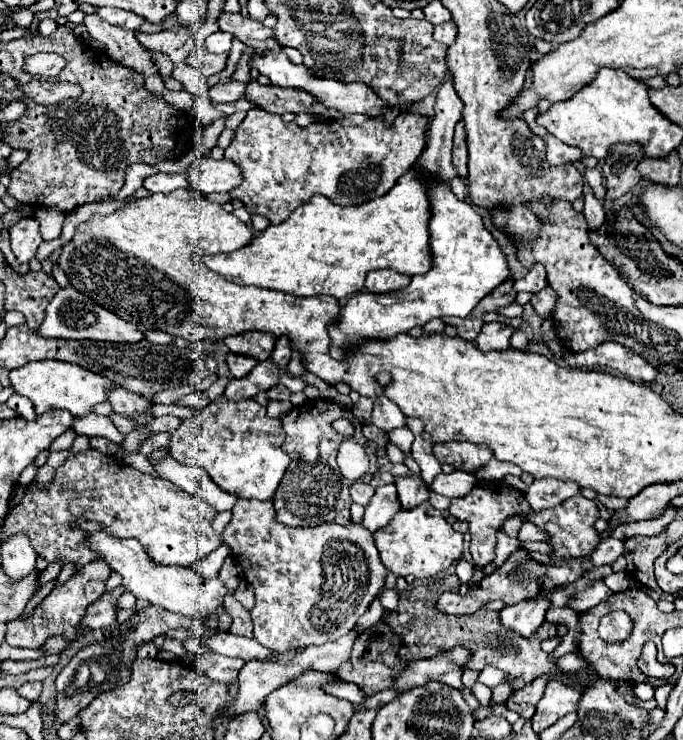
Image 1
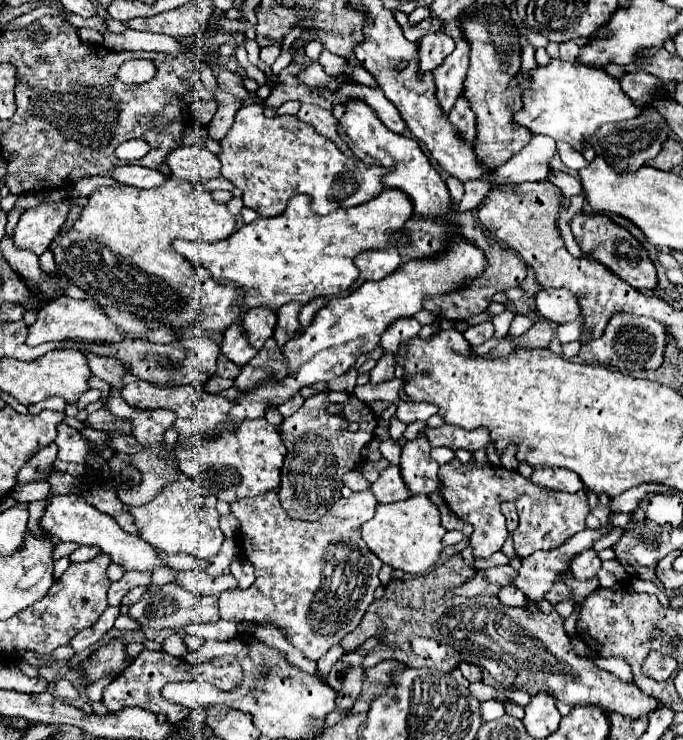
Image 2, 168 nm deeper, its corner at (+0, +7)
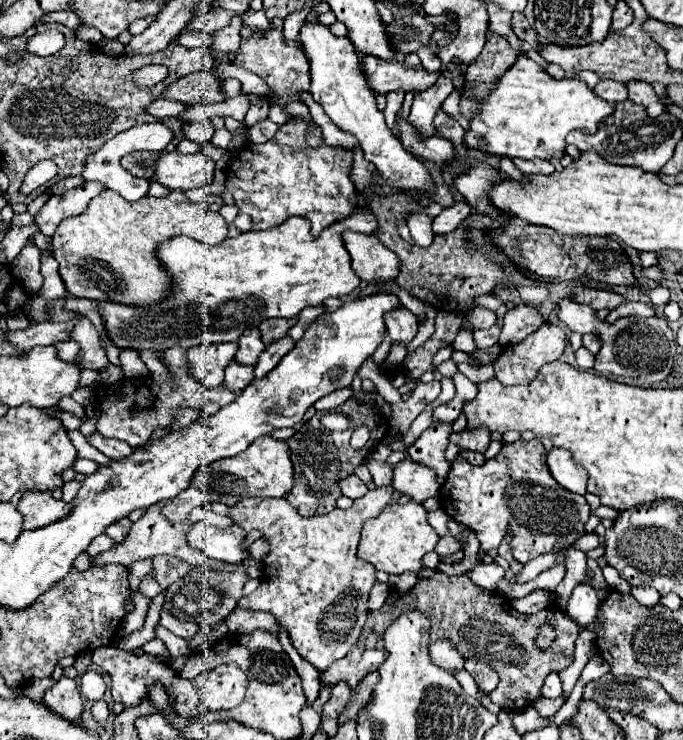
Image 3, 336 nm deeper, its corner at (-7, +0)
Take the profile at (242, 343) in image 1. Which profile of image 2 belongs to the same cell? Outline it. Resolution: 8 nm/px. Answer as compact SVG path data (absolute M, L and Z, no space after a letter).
M257 307L257 309L251 309L245 313L241 327L245 329L245 333L249 337L249 343L255 349L261 349L263 343L273 335L275 323L277 323L277 313L273 309Z

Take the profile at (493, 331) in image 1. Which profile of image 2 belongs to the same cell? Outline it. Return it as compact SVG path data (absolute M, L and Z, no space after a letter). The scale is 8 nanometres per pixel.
M483 321L483 323L479 323L479 325L473 325L473 327L469 327L469 329L463 333L463 337L467 339L469 345L481 345L481 343L485 343L487 339L493 337L493 323L491 323L491 321Z

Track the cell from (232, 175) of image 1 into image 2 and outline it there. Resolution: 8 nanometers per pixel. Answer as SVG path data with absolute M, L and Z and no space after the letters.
M191 145L191 147L177 147L167 155L167 165L173 177L187 179L193 185L205 183L213 177L219 177L221 163L205 145Z

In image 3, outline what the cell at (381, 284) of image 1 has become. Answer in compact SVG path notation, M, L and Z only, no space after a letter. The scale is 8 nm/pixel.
M344 232L346 250L352 258L352 270L366 282L392 282L400 274L400 258L376 240L358 232Z

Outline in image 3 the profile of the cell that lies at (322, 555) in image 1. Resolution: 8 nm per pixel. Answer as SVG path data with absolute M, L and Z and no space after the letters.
M384 486L370 490L366 496L356 498L352 508L348 510L332 510L324 516L312 516L302 518L286 498L268 498L268 500L240 500L240 504L232 506L230 516L236 520L236 524L242 530L260 530L262 538L270 544L270 552L262 558L262 580L260 586L250 594L244 596L236 608L242 610L262 610L276 616L276 620L282 624L282 628L288 630L288 636L296 648L296 652L314 664L320 672L324 672L330 664L344 658L350 648L360 638L360 632L366 622L368 614L368 596L376 582L376 568L356 556L356 548L360 542L360 532L364 526L364 520L376 518L386 504L392 502L394 488Z

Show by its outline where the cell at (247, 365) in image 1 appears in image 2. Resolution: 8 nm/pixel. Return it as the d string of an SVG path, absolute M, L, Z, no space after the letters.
M239 323L231 325L229 329L225 329L225 339L223 339L221 351L223 351L223 355L229 361L233 361L239 367L243 367L245 363L249 363L257 355L257 349L253 349L249 345L249 341L245 337L245 331L241 331Z

